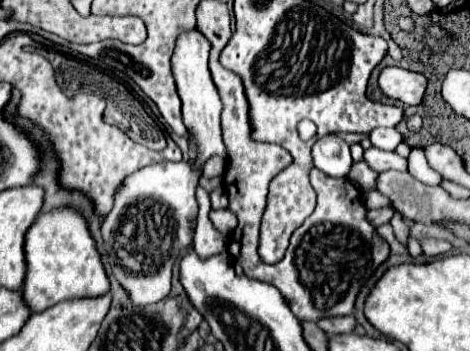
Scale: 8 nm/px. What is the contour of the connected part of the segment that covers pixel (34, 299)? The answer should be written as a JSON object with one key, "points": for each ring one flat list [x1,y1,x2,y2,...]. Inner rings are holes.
{"points":[[54,209,40,213,26,233,26,279,22,285,22,301,32,313,44,311,66,299,102,297,110,283,96,251,94,239,88,233,86,221,74,209]]}

